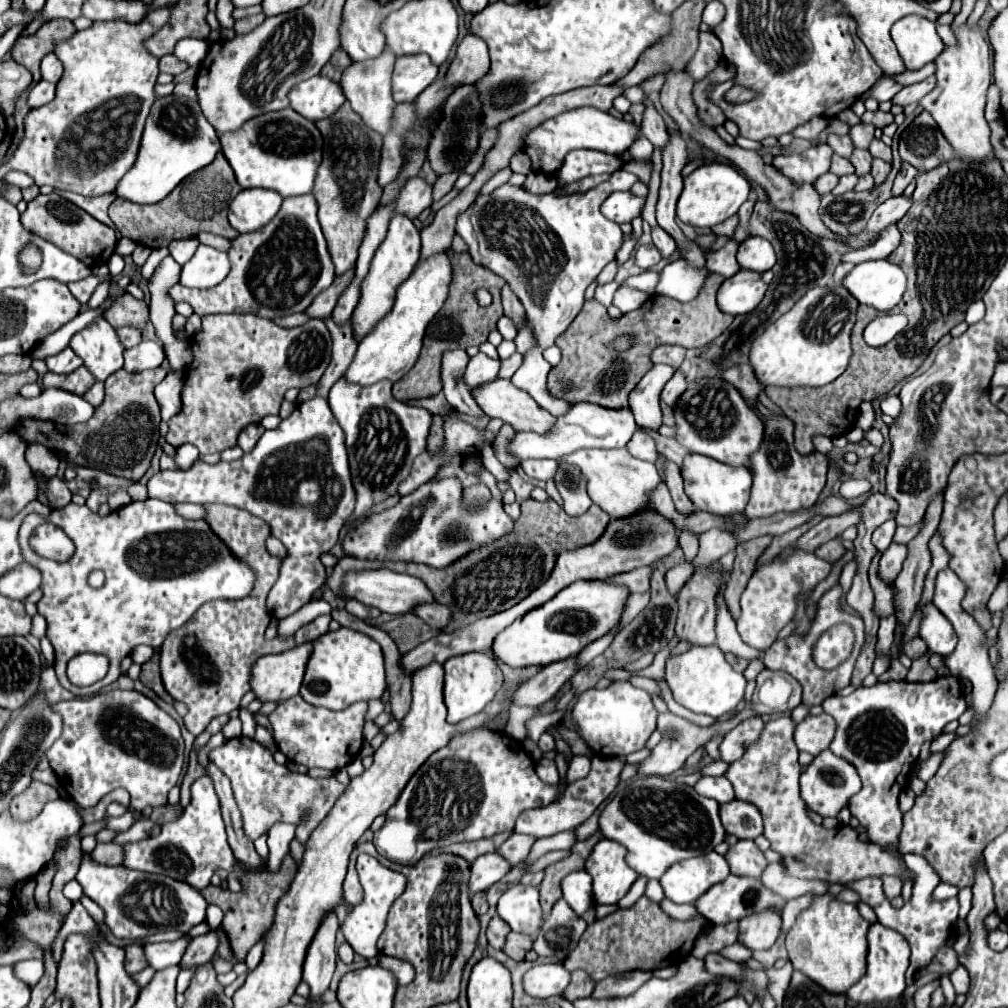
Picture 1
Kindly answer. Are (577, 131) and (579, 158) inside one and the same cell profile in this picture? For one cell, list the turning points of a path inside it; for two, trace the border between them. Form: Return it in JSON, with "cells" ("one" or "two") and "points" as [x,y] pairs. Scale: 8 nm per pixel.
{"cells":"two","points":[[555,174],[557,170],[560,170],[560,167],[564,162],[565,156],[574,149],[593,149],[596,151],[604,151],[605,154],[620,156]]}

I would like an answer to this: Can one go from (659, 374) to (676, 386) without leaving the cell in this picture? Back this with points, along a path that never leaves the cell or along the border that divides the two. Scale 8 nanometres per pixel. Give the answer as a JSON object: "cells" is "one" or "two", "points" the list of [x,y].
{"cells":"two","points":[[661,401],[661,392],[664,390],[666,383],[668,383],[668,381],[670,381],[670,379],[674,376],[675,370]]}

